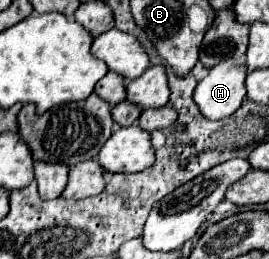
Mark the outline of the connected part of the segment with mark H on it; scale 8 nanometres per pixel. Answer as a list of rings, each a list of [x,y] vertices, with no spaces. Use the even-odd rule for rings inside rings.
[[[242,58],[240,60],[224,60],[220,64],[216,64],[214,68],[210,68],[208,76],[198,82],[196,92],[194,92],[194,100],[200,108],[200,112],[208,120],[222,120],[222,118],[228,118],[230,114],[234,114],[240,108],[242,98],[246,96],[246,86],[244,86],[246,74],[248,74],[248,68]]]

